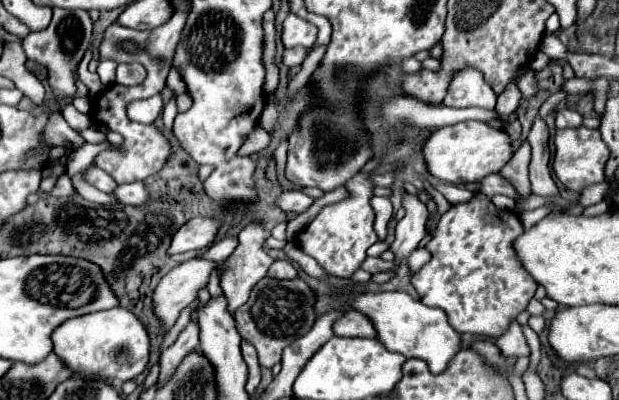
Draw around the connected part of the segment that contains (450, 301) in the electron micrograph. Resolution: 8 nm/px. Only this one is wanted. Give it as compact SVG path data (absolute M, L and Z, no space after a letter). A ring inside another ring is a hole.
M475 193L469 201L451 205L451 209L439 217L437 225L431 229L431 239L425 245L425 249L431 253L431 259L411 277L411 285L425 305L441 307L457 331L497 339L507 331L517 315L527 309L527 303L537 289L533 277L523 273L523 267L513 251L513 241L519 237L519 233L523 233L519 215L507 209L497 209L489 197Z

